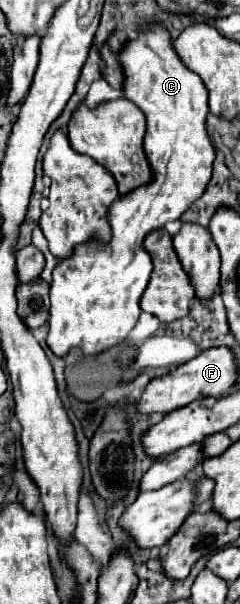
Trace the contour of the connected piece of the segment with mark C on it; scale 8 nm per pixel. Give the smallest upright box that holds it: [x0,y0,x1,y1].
[48,22,214,358]

